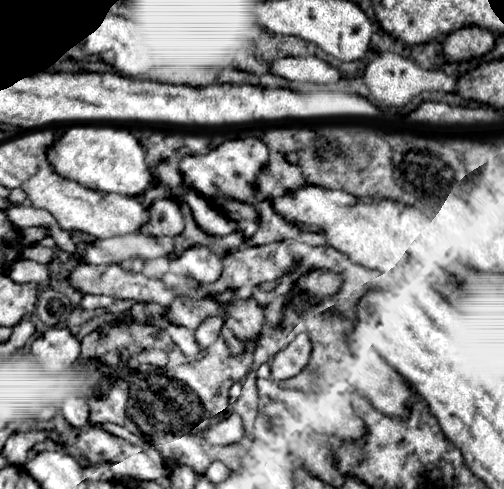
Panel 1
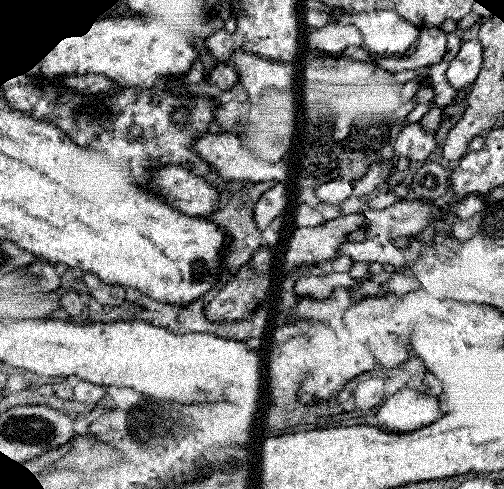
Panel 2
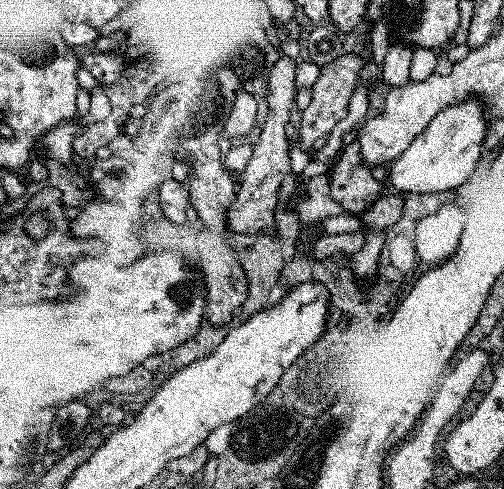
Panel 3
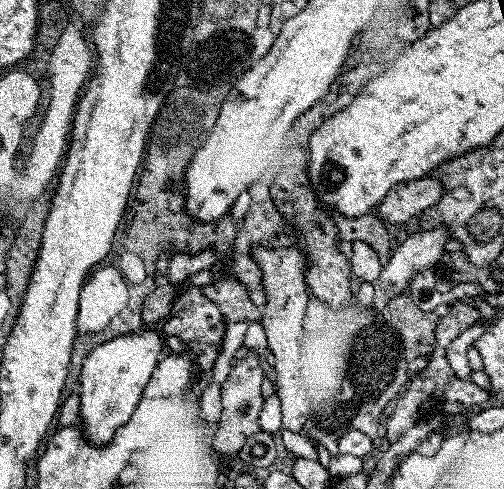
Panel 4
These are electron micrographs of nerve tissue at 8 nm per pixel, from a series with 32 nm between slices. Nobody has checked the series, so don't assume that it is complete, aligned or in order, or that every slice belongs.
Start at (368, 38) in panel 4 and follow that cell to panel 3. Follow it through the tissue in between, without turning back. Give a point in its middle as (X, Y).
(109, 415)

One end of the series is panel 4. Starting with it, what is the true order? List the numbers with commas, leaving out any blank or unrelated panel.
4, 3, 2, 1

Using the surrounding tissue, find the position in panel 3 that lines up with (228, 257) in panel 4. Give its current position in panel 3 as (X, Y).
(306, 239)

